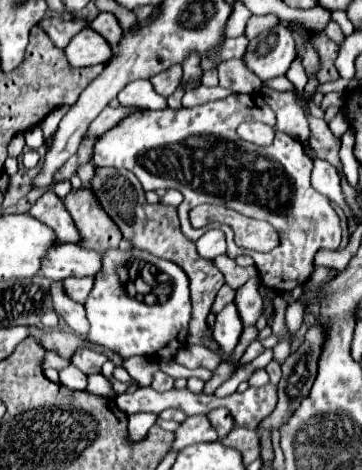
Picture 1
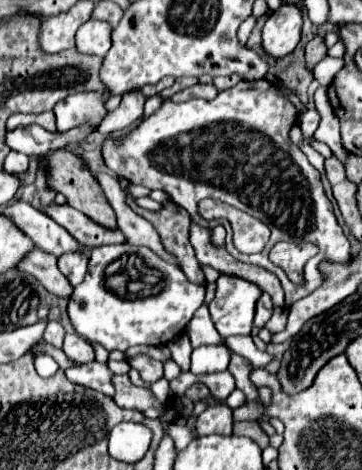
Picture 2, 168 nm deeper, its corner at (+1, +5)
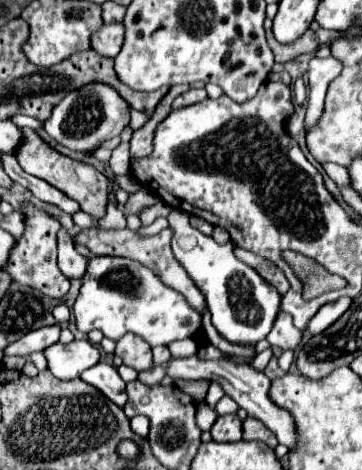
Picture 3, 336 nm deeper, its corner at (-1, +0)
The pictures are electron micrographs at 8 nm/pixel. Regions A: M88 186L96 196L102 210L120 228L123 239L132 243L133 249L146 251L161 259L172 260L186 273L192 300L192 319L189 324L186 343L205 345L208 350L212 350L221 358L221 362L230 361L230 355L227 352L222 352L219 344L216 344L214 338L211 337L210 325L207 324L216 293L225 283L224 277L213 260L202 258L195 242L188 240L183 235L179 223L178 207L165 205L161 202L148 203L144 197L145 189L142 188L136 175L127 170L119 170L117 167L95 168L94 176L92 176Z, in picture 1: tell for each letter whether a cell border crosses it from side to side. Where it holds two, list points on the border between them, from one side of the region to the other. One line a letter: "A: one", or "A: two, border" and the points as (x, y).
A: one

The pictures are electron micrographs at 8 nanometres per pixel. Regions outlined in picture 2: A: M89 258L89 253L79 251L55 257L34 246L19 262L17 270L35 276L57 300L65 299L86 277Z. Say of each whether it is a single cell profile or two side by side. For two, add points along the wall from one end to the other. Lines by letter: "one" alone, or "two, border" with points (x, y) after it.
A: two, border (58, 257), (58, 269), (73, 286)

